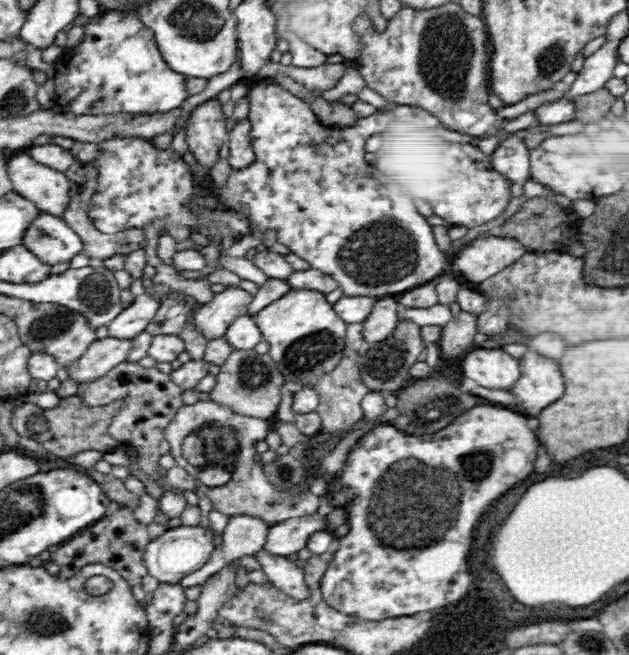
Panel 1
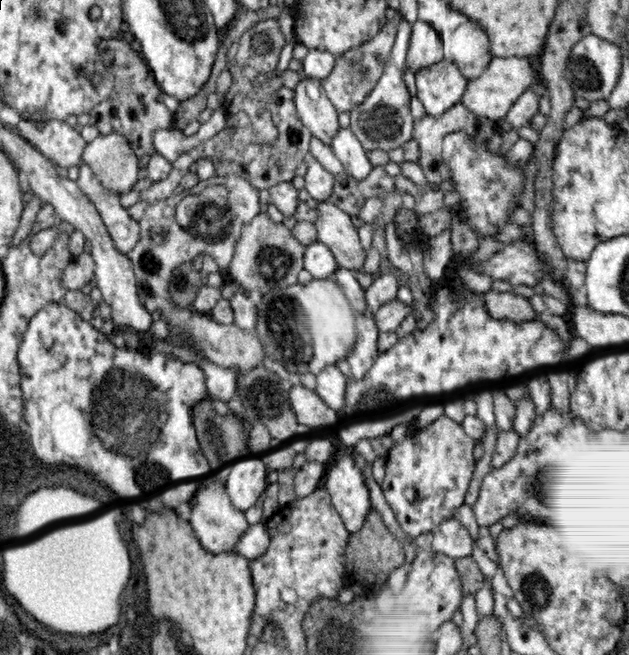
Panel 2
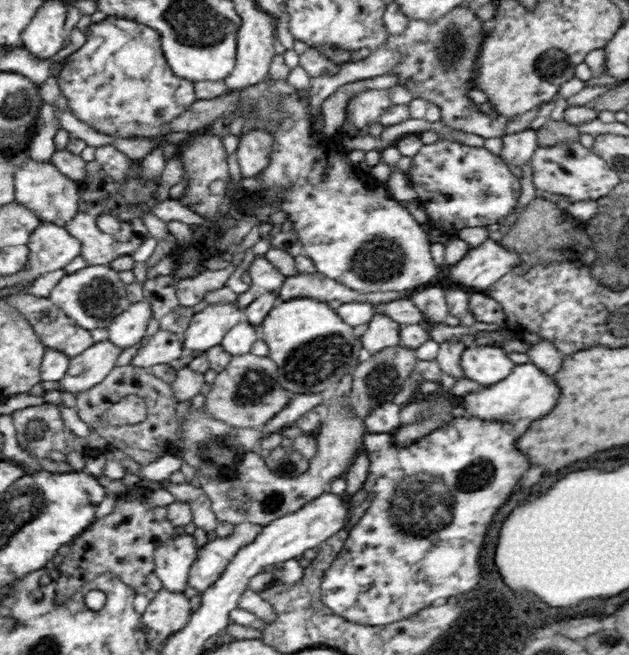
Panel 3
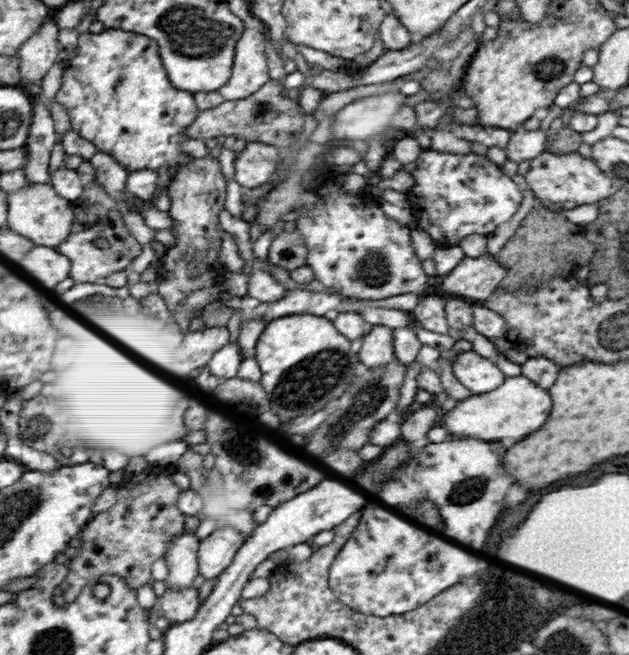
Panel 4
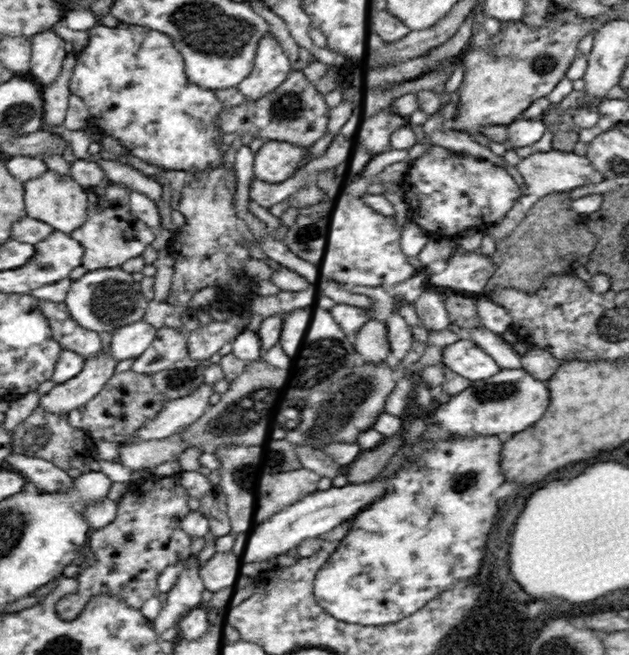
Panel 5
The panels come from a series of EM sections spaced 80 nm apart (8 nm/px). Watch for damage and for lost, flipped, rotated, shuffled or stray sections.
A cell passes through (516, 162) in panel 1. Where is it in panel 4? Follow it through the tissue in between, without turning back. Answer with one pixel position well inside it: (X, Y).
(525, 145)

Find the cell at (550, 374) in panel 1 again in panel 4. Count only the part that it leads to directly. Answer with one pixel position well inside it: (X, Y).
(510, 412)

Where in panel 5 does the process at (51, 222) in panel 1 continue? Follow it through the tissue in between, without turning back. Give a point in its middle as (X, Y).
(61, 254)

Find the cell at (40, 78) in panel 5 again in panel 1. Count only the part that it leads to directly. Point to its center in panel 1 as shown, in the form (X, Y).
(58, 5)

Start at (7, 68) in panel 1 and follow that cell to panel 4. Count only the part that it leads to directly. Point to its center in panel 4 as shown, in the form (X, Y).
(4, 120)

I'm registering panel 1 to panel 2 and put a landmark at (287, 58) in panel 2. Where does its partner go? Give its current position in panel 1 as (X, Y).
(47, 399)

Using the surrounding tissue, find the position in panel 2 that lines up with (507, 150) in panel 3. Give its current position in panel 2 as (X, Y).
(456, 532)

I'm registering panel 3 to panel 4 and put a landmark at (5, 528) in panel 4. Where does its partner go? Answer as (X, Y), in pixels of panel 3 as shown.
(1, 535)

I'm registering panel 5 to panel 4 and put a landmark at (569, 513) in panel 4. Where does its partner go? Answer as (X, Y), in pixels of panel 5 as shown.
(571, 500)

